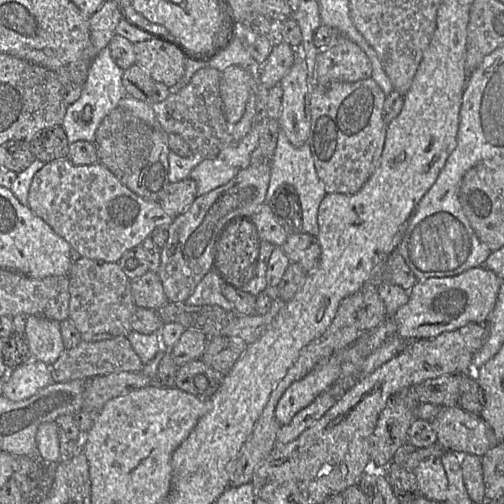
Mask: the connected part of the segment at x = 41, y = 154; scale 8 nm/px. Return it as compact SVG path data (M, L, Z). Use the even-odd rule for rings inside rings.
M53 126L36 133L29 139L30 151L43 163L67 159L69 142L62 126Z

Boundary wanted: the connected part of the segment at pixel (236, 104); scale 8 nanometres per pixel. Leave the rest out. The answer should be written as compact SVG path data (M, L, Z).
M229 66L221 73L219 89L226 121L233 126L244 115L252 89L252 72Z

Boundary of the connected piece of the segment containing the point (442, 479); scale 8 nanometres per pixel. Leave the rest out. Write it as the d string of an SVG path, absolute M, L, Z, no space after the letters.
M440 458L426 459L412 471L423 497L427 500L445 502L448 481Z

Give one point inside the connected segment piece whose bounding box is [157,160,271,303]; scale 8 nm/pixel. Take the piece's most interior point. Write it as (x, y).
(188, 255)

